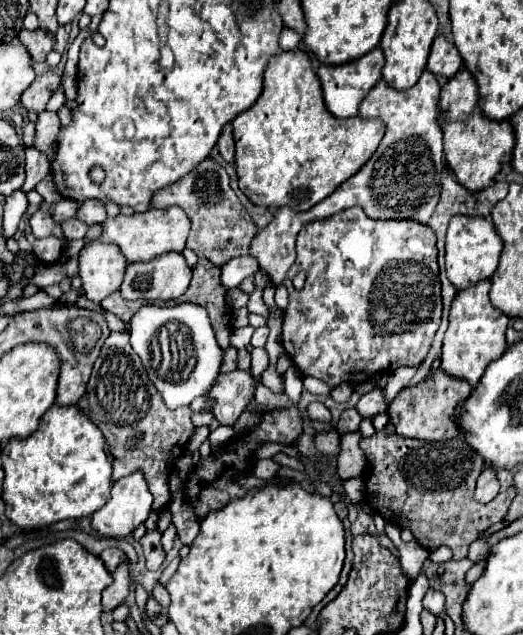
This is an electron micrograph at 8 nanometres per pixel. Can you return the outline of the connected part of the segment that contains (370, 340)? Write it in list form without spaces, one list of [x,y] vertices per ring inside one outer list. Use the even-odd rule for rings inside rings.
[[[354,206],[348,208],[344,212],[338,212],[326,220],[318,220],[318,222],[310,222],[302,228],[302,232],[298,234],[298,242],[296,242],[296,262],[292,264],[292,268],[288,270],[288,276],[284,280],[284,286],[288,288],[290,294],[290,304],[284,310],[284,320],[282,320],[282,344],[284,350],[288,352],[288,356],[292,358],[292,362],[296,364],[296,368],[304,374],[304,376],[314,376],[318,380],[322,380],[324,384],[328,384],[330,388],[336,388],[342,382],[364,382],[366,378],[370,378],[376,372],[384,372],[384,370],[396,370],[402,366],[418,366],[422,364],[422,360],[426,358],[434,334],[440,326],[440,318],[442,318],[442,298],[440,298],[440,278],[438,278],[438,262],[436,262],[436,234],[434,230],[430,230],[430,226],[420,224],[416,220],[374,220],[370,218],[362,208]],[[296,272],[304,272],[306,274],[306,284],[302,290],[296,290],[292,286],[292,278],[296,276]]]

